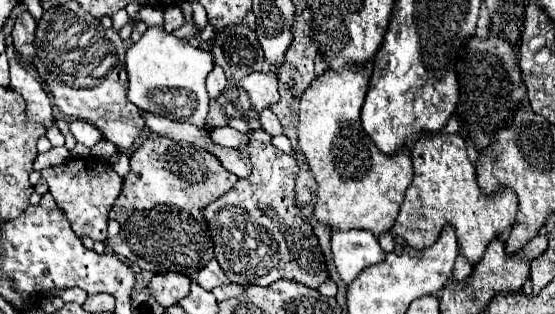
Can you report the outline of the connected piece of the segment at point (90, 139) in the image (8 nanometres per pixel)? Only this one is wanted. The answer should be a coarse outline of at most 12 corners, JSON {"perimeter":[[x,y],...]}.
{"perimeter":[[85,120],[69,122],[77,142],[89,148],[101,138],[99,128]]}

